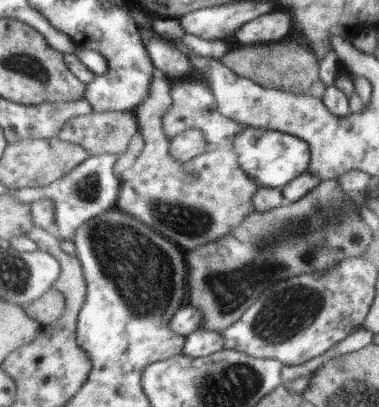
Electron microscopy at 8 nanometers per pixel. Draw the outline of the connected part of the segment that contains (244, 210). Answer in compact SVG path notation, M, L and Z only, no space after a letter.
M156 73L151 85L151 96L136 109L140 133L145 137L145 148L135 161L133 176L122 182L118 207L124 213L152 226L173 242L183 245L188 253L200 246L218 241L238 227L242 219L253 211L251 197L256 191L252 179L236 167L227 148L204 152L189 162L176 159L169 151L171 139L164 133L159 117L166 104L165 94L172 89L172 81L163 73Z

